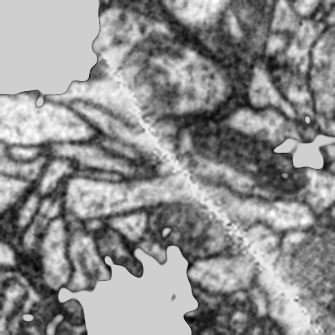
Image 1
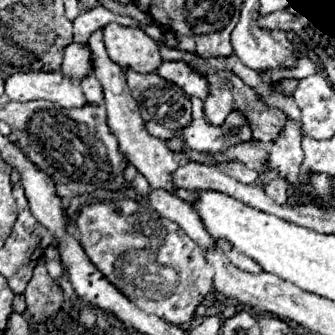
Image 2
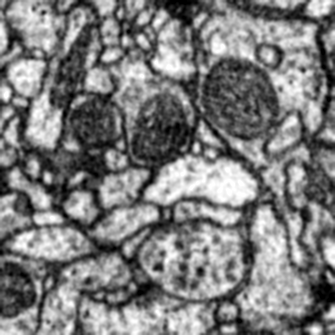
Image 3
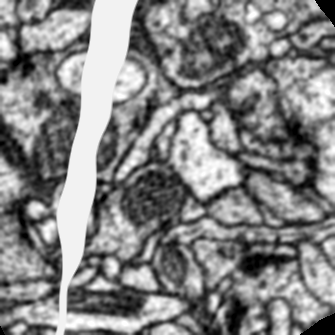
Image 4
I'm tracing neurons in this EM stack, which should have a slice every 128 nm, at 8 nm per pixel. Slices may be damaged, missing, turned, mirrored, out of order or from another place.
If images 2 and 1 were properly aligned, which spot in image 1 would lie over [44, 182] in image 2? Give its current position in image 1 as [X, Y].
[280, 123]

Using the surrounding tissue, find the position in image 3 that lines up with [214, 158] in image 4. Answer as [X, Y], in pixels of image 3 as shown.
[167, 197]

